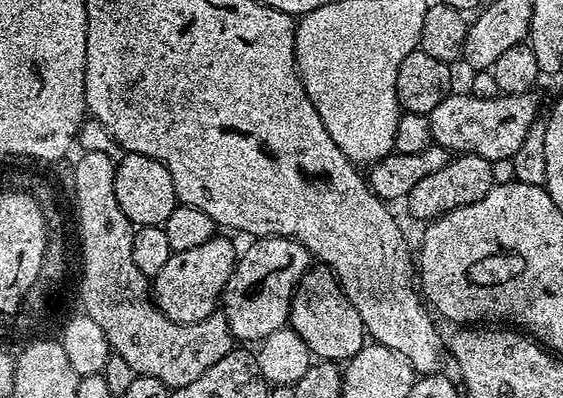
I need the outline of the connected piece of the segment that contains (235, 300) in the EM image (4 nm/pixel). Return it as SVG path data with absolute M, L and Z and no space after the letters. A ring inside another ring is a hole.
M259 236L249 241L246 253L237 257L220 297L220 312L226 315L229 335L235 341L261 342L274 331L287 327L290 299L303 276L312 268L310 251L288 236Z

